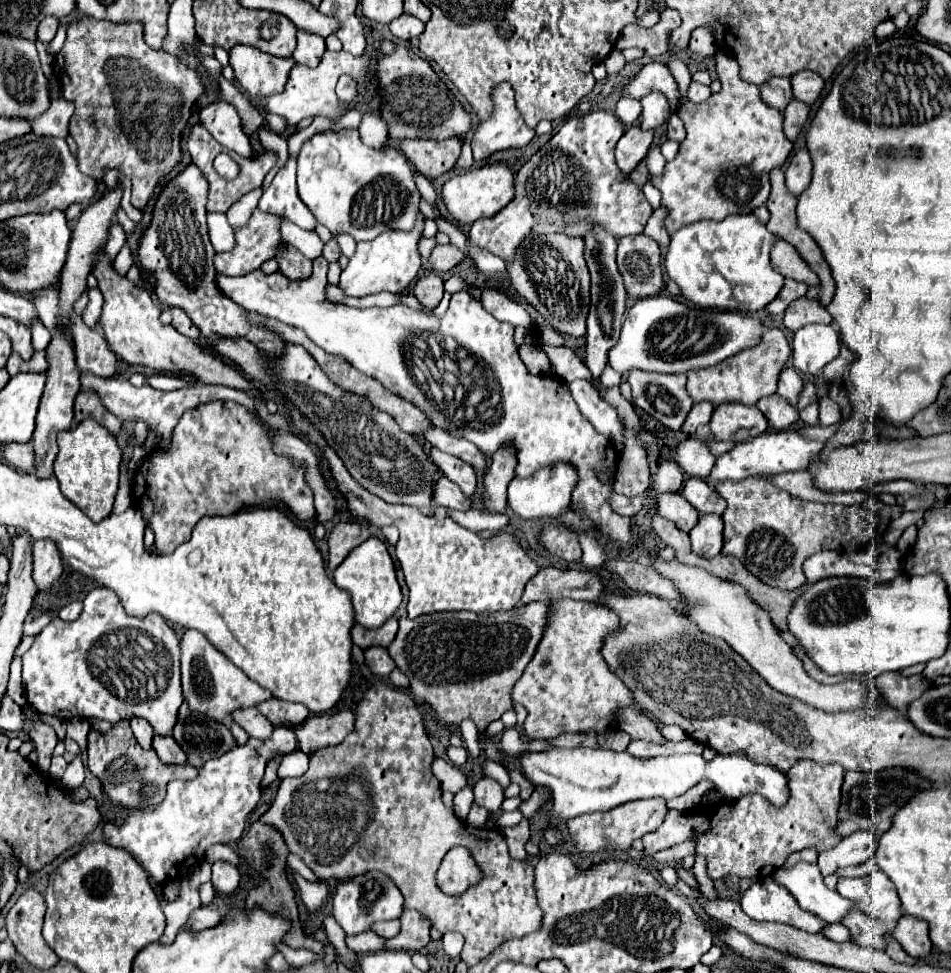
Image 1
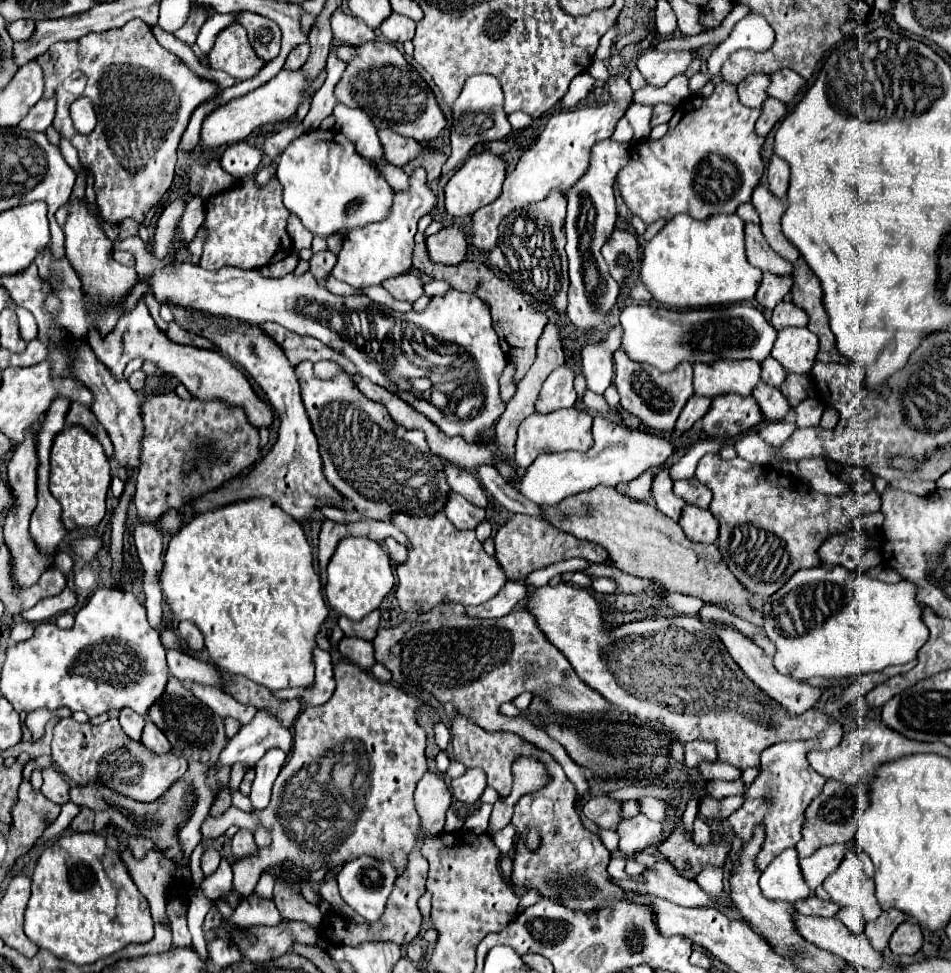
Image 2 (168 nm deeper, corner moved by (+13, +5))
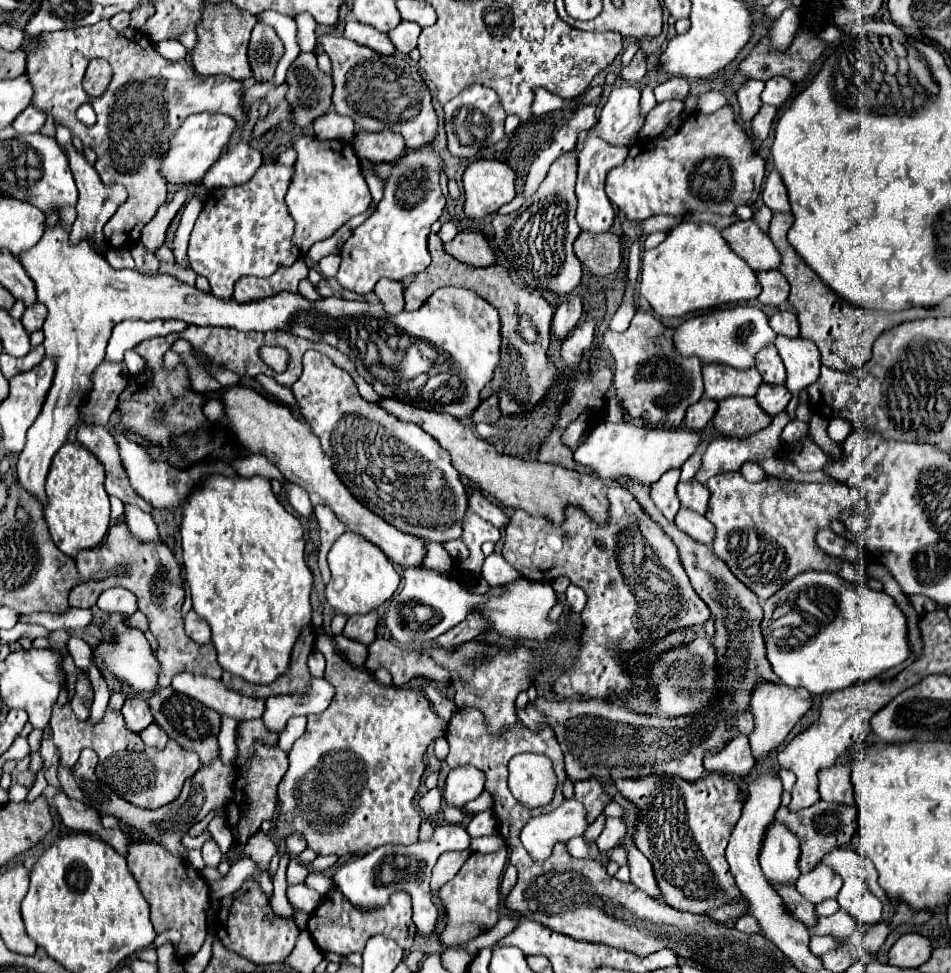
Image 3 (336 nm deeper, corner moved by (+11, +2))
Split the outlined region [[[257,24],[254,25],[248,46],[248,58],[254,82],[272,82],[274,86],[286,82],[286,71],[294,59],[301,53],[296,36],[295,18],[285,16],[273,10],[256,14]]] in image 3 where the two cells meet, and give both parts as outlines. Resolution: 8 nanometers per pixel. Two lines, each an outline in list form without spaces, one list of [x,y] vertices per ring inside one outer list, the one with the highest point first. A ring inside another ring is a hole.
[[[273,10],[256,14],[256,18],[257,22],[273,27],[285,46],[283,57],[281,57],[279,64],[277,64],[276,73],[272,79],[272,84],[278,86],[278,84],[286,82],[286,71],[288,67],[291,66],[294,59],[301,53],[296,39],[296,21],[291,16],[285,16]]]
[[[258,22],[254,25],[248,46],[248,58],[254,82],[272,82],[285,46],[273,27]]]

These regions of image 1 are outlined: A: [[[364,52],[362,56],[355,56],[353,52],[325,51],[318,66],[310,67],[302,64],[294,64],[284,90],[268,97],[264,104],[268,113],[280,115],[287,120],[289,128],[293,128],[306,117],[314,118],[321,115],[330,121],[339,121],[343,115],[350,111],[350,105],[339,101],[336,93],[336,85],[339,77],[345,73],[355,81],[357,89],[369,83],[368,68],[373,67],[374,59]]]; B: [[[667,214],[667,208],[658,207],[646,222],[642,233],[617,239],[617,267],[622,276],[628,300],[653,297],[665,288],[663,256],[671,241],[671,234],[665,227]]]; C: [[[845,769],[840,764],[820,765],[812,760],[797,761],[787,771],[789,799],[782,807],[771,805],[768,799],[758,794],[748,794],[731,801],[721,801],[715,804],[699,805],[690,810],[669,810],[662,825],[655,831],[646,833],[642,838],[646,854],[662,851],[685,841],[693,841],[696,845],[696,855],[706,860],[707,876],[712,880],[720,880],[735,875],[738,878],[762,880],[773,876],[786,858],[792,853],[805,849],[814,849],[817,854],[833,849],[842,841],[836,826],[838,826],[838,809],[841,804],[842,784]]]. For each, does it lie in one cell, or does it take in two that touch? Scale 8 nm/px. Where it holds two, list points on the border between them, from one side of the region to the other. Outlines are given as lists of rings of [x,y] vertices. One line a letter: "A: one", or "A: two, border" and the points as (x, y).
A: one
B: two, border (642, 232), (649, 235), (664, 254)
C: one

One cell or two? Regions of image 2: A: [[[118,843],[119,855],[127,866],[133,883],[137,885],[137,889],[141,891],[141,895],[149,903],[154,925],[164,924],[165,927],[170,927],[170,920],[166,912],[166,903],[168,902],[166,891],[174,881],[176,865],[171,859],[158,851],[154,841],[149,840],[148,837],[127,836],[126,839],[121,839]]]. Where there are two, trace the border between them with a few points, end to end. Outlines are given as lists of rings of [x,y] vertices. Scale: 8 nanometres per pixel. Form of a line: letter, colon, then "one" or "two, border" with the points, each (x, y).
A: two, border (126, 838), (129, 850), (137, 858), (145, 855), (152, 848), (155, 849)

